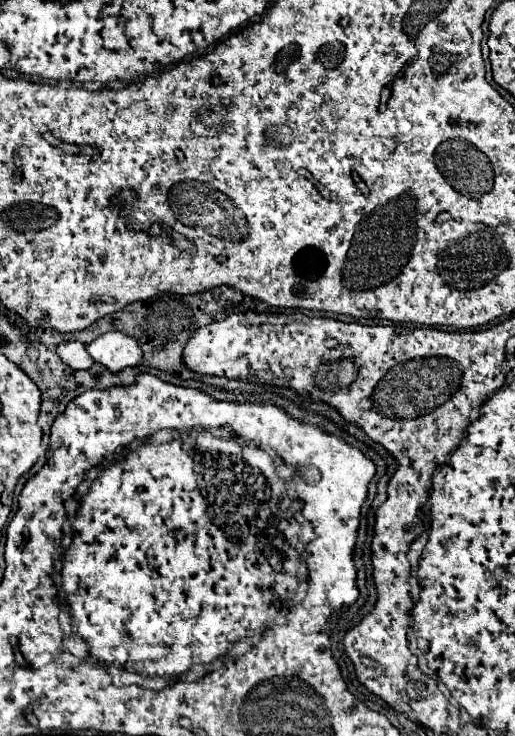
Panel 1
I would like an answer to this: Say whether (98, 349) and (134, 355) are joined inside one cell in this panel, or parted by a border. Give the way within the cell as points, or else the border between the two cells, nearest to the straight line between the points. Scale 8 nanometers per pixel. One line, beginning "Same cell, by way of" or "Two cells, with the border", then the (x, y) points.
Same cell, by way of (107, 347), (129, 345)

